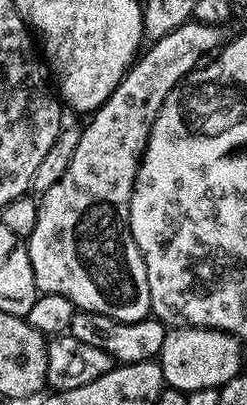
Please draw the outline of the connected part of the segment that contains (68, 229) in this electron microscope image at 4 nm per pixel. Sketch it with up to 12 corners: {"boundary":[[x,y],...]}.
{"boundary":[[188,20],[90,115],[25,239],[40,294],[151,314],[133,184],[165,96],[224,45]]}

